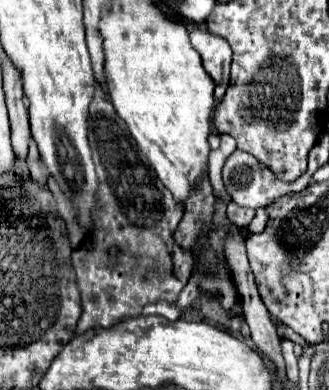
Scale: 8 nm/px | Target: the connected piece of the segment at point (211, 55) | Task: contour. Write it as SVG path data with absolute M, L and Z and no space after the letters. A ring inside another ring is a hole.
M195 30L191 32L191 44L199 52L203 60L203 68L215 82L215 98L221 100L229 86L229 66L231 66L231 48L227 40L207 32Z

